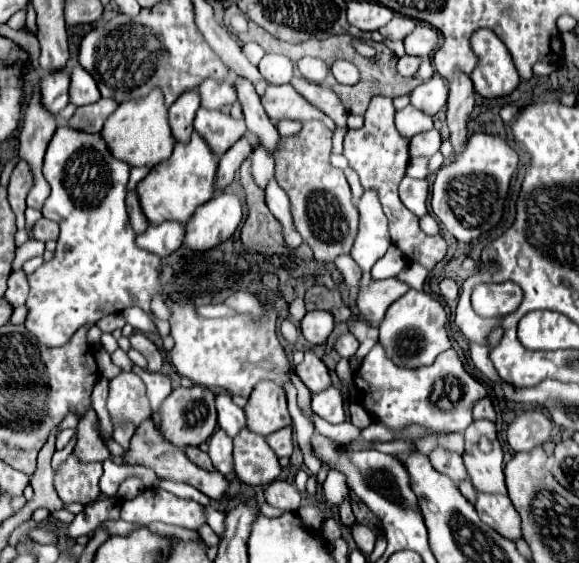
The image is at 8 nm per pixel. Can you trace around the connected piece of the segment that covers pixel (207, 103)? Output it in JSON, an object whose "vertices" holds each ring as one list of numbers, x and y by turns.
{"vertices":[[203,81,197,87,197,93,201,97,201,107,205,109,221,109,223,105,233,105,235,103,235,89,231,89,229,81]]}

